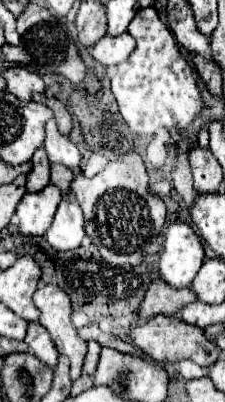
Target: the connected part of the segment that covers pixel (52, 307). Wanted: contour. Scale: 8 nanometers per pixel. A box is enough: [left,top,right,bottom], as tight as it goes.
[34,286,86,380]

